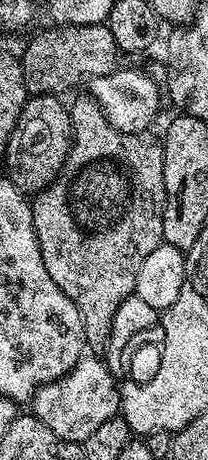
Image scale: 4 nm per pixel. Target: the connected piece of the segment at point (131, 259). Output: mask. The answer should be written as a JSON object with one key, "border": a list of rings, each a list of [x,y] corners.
{"border":[[[83,95],[76,102],[71,102],[70,112],[72,114],[72,146],[68,152],[68,158],[64,161],[64,166],[60,168],[60,173],[51,181],[45,189],[40,190],[31,198],[32,214],[34,215],[34,227],[38,235],[38,243],[42,251],[42,261],[46,263],[46,271],[50,271],[50,279],[58,283],[61,293],[76,304],[80,312],[81,319],[84,320],[84,340],[87,348],[93,354],[100,355],[107,350],[110,331],[114,323],[114,315],[118,307],[127,297],[133,296],[136,292],[135,281],[138,279],[138,271],[142,268],[143,260],[156,247],[164,241],[162,235],[162,215],[164,214],[164,146],[159,140],[151,141],[148,135],[139,133],[123,133],[118,131],[106,119],[102,107],[91,95]]]}

